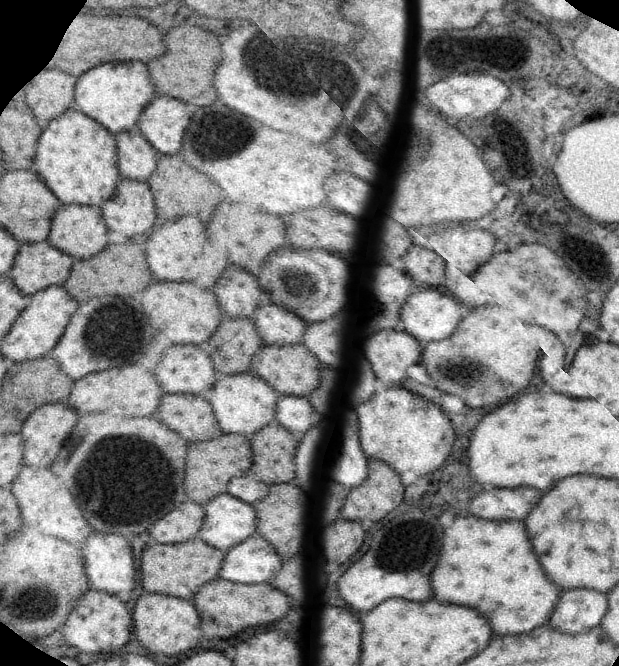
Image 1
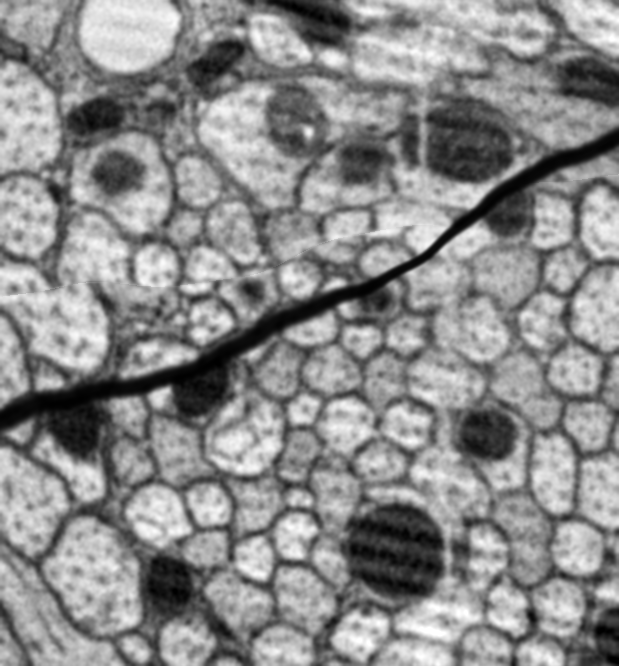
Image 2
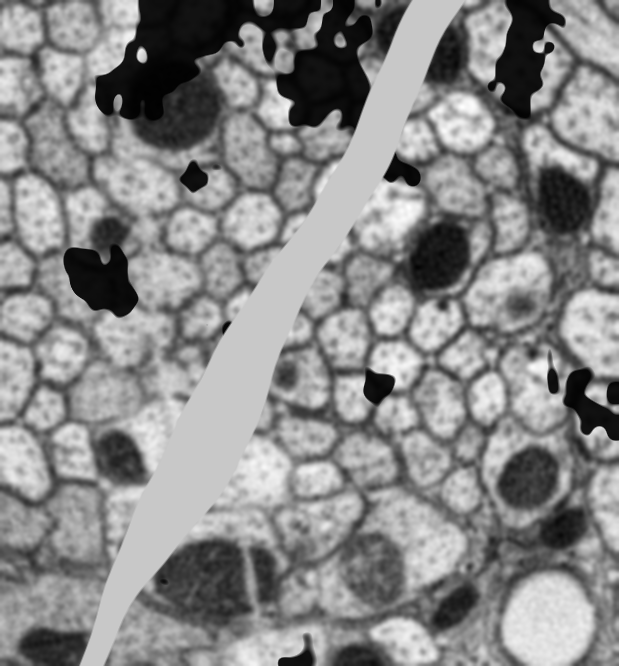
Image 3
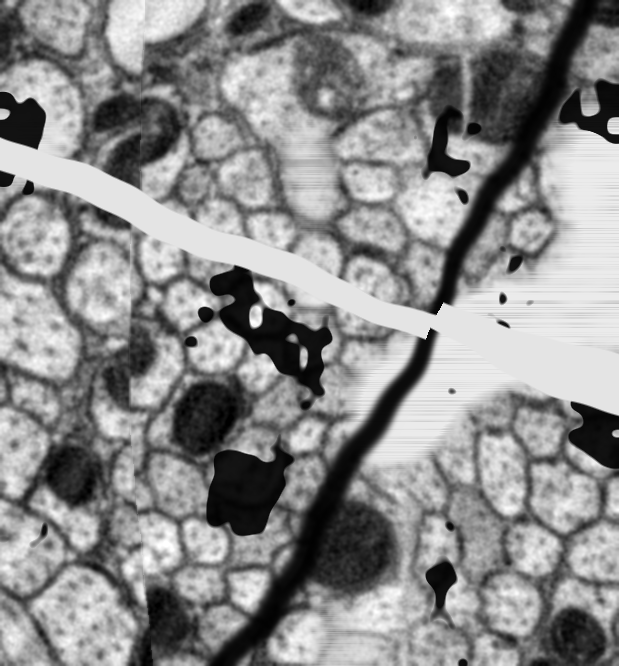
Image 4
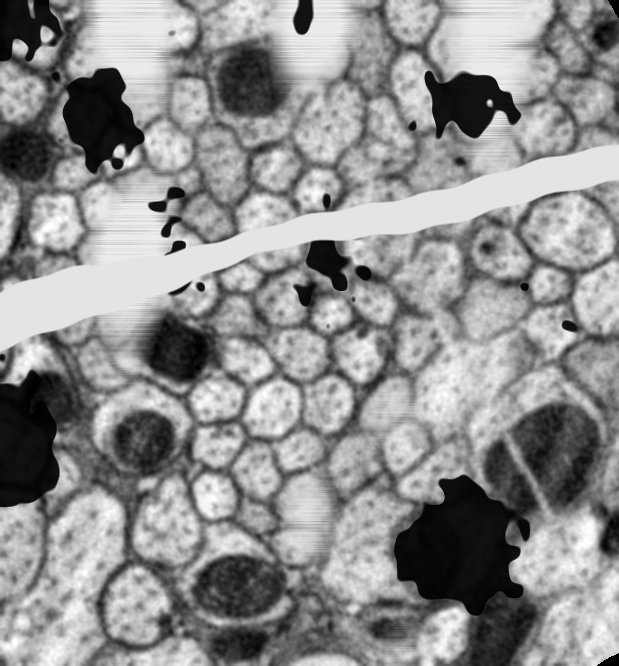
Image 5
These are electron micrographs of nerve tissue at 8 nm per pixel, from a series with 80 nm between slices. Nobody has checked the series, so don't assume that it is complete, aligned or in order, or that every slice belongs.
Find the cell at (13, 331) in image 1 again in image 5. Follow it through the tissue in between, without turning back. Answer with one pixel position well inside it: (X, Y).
(427, 105)

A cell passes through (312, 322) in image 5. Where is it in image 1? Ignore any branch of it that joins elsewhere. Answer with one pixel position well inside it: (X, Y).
(278, 327)

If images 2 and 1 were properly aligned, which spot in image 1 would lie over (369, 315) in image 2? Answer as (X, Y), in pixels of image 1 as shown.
(290, 301)

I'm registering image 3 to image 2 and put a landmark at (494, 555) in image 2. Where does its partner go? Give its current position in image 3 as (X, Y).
(77, 122)

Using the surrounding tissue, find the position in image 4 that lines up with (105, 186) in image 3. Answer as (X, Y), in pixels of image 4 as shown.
(439, 481)

